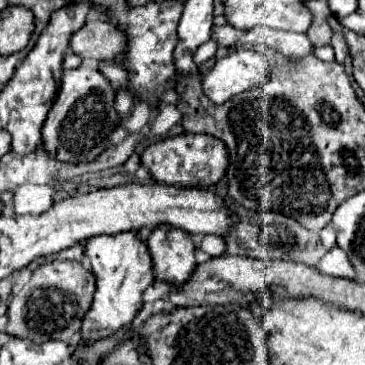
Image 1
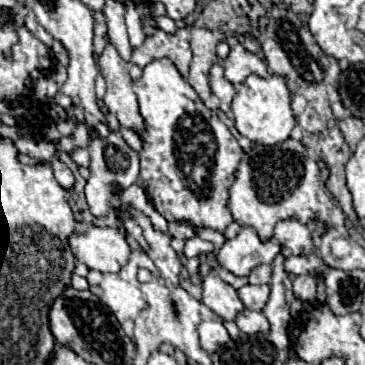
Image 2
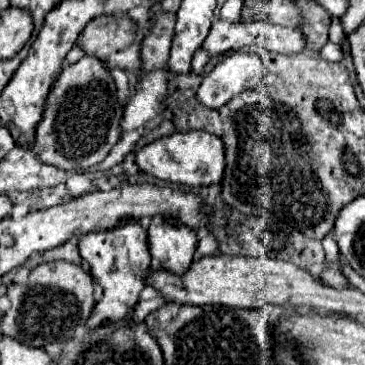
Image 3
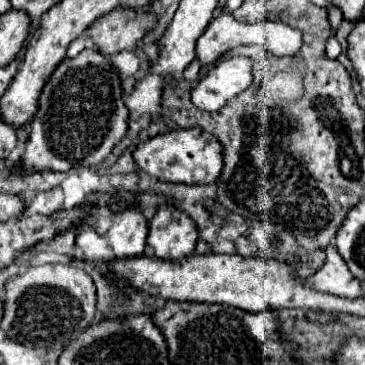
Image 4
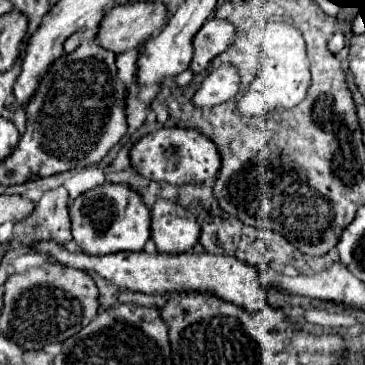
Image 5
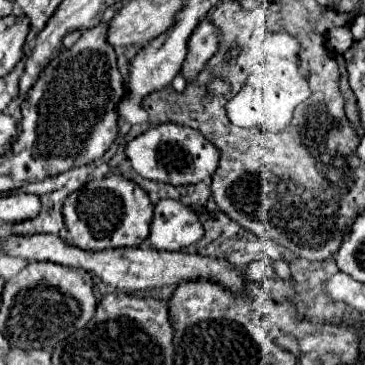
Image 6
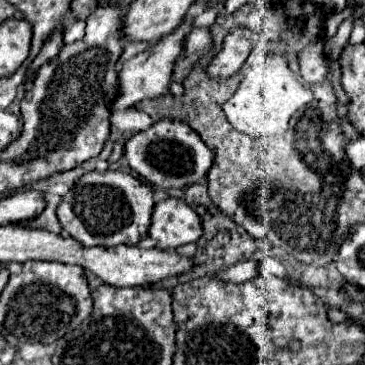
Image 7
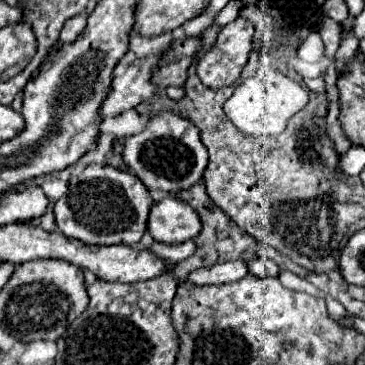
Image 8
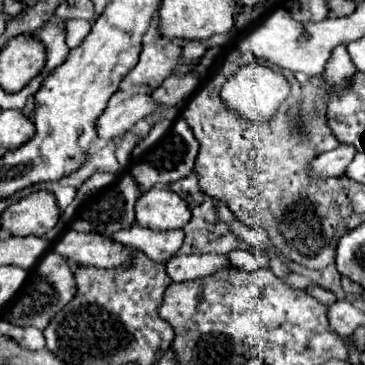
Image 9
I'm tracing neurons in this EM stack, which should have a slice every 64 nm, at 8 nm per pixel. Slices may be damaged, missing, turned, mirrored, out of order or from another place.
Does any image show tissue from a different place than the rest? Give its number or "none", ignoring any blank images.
2

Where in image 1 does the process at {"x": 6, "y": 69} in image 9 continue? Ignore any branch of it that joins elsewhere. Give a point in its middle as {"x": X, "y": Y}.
{"x": 12, "y": 29}

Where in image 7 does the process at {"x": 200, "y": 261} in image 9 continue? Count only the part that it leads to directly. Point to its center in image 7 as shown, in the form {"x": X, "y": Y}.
{"x": 242, "y": 272}

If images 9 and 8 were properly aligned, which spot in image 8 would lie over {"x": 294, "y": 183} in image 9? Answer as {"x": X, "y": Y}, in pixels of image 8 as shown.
{"x": 303, "y": 192}

